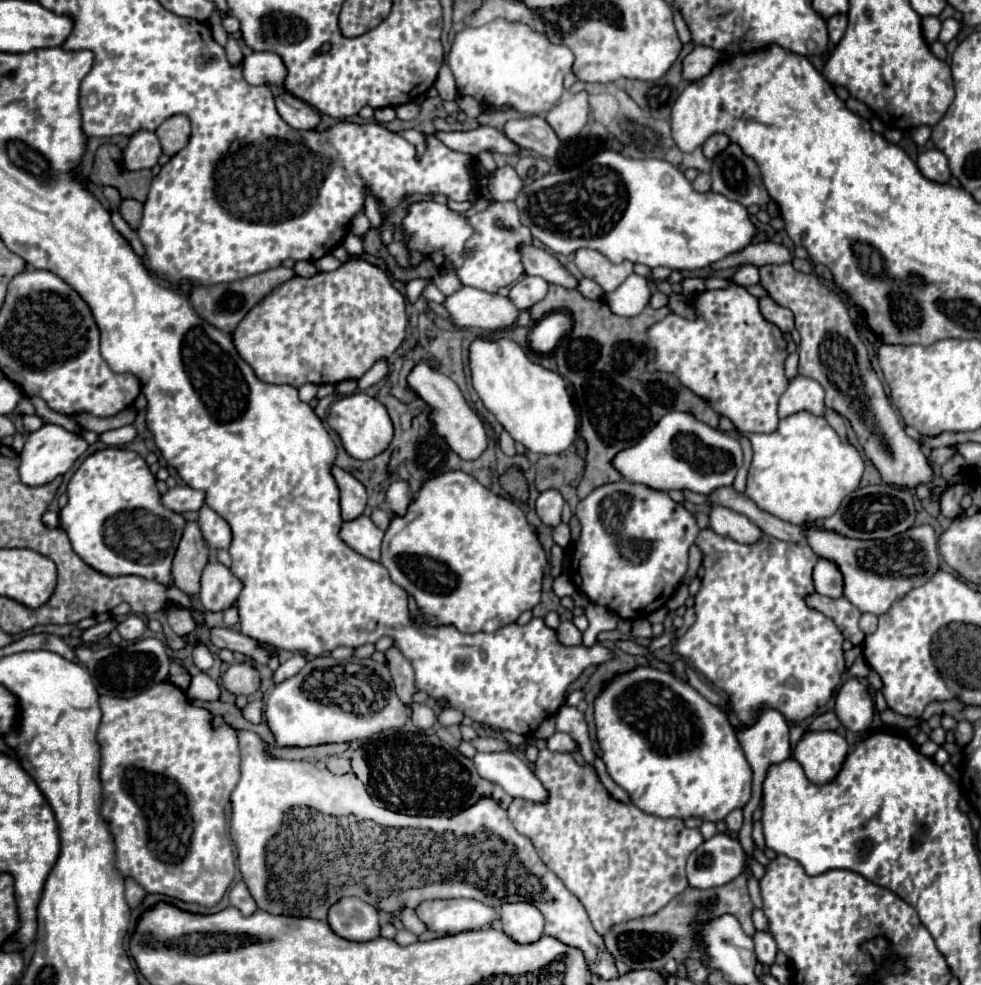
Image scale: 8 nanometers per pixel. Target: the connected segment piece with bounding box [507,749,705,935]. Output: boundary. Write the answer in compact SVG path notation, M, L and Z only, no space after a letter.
M541 749L535 761L535 777L549 791L547 799L543 803L535 803L515 797L507 815L515 829L531 839L545 867L551 869L581 901L599 935L607 935L619 923L657 913L687 887L685 861L705 841L699 829L685 827L681 819L647 815L633 803L615 801L599 781L595 767L589 763L577 767L577 759L571 753Z

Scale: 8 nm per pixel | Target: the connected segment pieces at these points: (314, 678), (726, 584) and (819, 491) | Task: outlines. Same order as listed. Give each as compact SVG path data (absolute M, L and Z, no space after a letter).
M329 655L311 659L295 677L275 685L265 703L265 719L281 747L307 747L367 739L383 729L399 729L407 721L407 705L397 697L385 665L373 659L337 661Z
M701 529L695 543L703 553L705 571L701 591L695 595L697 619L671 651L729 695L729 707L745 727L753 725L763 709L779 711L789 723L807 719L829 701L845 671L843 635L831 619L805 603L805 597L815 591L812 572L817 557L811 547L777 541L767 533L755 543L737 543L711 529Z
M809 411L785 417L777 431L749 435L749 441L753 445L753 461L745 495L749 495L763 511L793 525L801 525L809 519L821 521L833 515L841 501L859 487L865 471L859 449L849 441L843 441L825 417L817 417Z

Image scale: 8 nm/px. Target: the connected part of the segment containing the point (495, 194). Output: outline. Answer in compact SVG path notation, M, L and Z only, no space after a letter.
M509 165L495 169L489 179L489 193L497 201L515 201L521 189L523 189L523 183L513 171L513 167Z

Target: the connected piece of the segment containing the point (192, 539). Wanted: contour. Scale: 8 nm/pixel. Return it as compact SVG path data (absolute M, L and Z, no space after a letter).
M187 521L173 559L173 583L187 595L197 595L201 571L207 563L207 547L197 521Z

